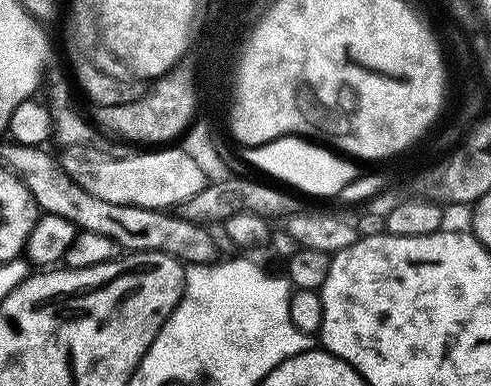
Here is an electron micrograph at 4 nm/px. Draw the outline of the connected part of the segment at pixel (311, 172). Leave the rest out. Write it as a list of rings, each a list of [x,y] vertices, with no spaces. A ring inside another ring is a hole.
[[[282,137],[275,143],[264,143],[262,147],[253,147],[253,151],[242,151],[241,157],[247,160],[255,169],[300,189],[303,193],[312,193],[315,197],[331,197],[339,193],[350,181],[358,179],[362,173],[371,173],[380,168],[376,161],[341,161],[331,157],[329,142],[322,141],[320,145],[305,145],[301,141],[290,141]]]

